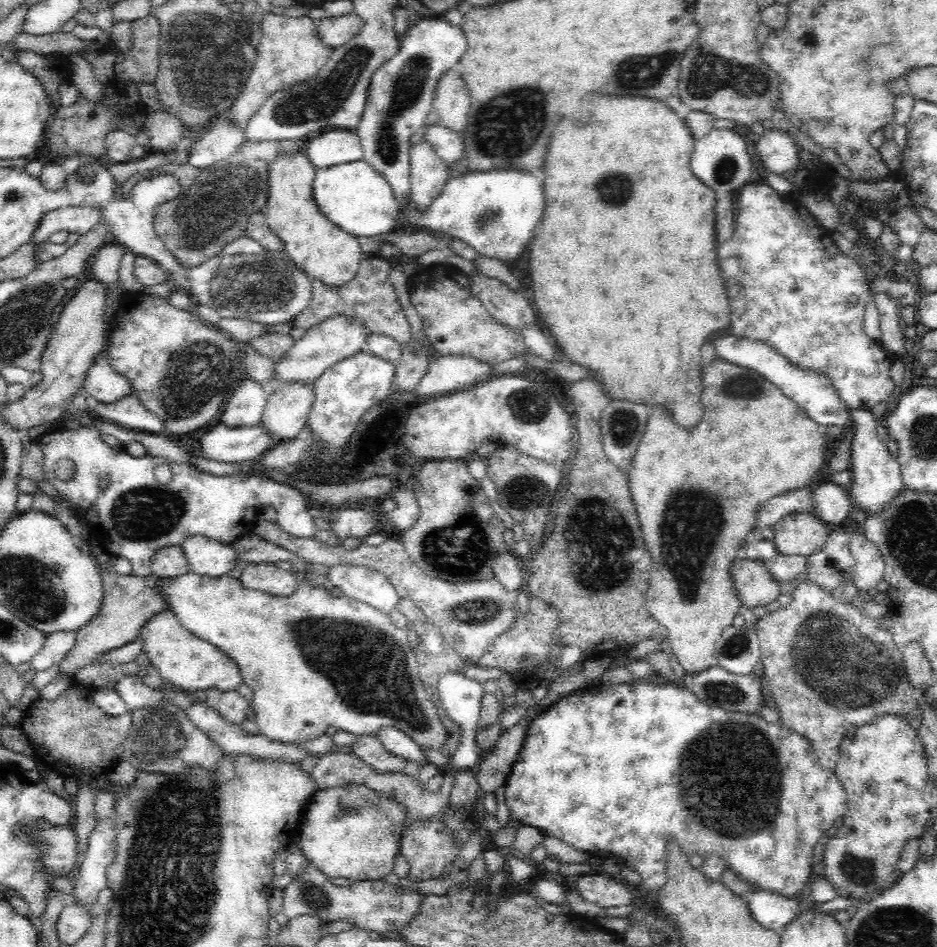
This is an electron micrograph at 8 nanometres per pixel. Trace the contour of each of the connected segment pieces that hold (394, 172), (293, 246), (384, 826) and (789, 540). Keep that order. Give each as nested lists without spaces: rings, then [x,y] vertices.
[[[424,16],[414,22],[413,27],[407,30],[406,36],[398,42],[398,50],[373,74],[362,120],[354,132],[360,139],[363,159],[380,172],[392,188],[399,209],[395,231],[402,234],[417,231],[408,221],[412,190],[409,172],[410,136],[421,131],[422,124],[426,122],[426,116],[433,110],[433,98],[441,76],[451,71],[454,64],[460,63],[466,49],[467,40],[462,25],[432,21],[430,17]]]
[[[304,149],[286,150],[278,154],[268,166],[268,193],[266,207],[261,210],[269,224],[270,230],[273,230],[284,243],[285,252],[288,254],[296,266],[305,272],[311,280],[321,280],[324,284],[332,286],[342,286],[350,278],[354,278],[360,258],[363,257],[358,240],[352,234],[339,229],[334,223],[328,221],[326,216],[318,209],[318,204],[314,201],[314,180],[317,170],[314,163],[310,162]]]
[[[366,786],[318,791],[302,814],[297,849],[328,877],[353,882],[378,880],[393,872],[404,820],[404,805],[383,798]]]
[[[809,511],[784,517],[772,529],[774,548],[786,556],[809,557],[824,546],[831,533],[826,523]]]

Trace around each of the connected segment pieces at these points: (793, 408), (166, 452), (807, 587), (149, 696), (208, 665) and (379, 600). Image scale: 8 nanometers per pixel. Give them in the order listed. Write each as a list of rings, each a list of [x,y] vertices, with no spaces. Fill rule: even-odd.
[[[717,356],[716,360],[712,360],[710,366],[706,366],[706,368],[704,366],[706,364],[701,366],[701,403],[704,406],[704,416],[702,416],[700,424],[690,427],[680,426],[674,420],[673,414],[669,411],[669,407],[665,406],[665,403],[656,404],[656,406],[649,408],[647,427],[642,435],[636,456],[634,456],[634,461],[627,476],[632,502],[639,518],[643,539],[646,540],[646,550],[652,556],[646,606],[652,618],[657,623],[660,623],[667,632],[665,641],[668,643],[669,651],[673,653],[673,658],[683,669],[684,677],[693,676],[693,678],[698,676],[698,674],[706,672],[706,670],[710,670],[710,668],[718,667],[715,644],[718,642],[721,634],[732,625],[732,620],[734,620],[734,616],[736,616],[741,605],[740,601],[738,601],[738,593],[734,589],[732,577],[730,577],[730,564],[732,564],[734,558],[740,556],[740,544],[747,537],[751,537],[751,531],[754,526],[757,526],[756,510],[758,506],[764,500],[768,500],[768,498],[774,498],[774,496],[807,487],[812,482],[814,474],[822,466],[826,466],[828,461],[828,439],[825,438],[825,427],[814,422],[806,414],[806,411],[801,406],[798,406],[797,402],[788,398],[773,382],[764,378],[756,370],[732,364],[720,356]]]
[[[130,432],[130,442],[141,442],[150,456],[162,456],[171,462],[194,465],[194,456],[190,456],[178,442],[172,442],[164,436],[150,436],[150,434],[136,434]]]
[[[809,577],[807,579],[795,579],[793,585],[794,588],[790,593],[791,601],[777,611],[766,612],[762,618],[756,620],[752,627],[759,640],[760,659],[762,666],[764,666],[764,682],[766,682],[766,688],[770,690],[770,696],[774,699],[774,704],[776,704],[776,708],[780,712],[780,718],[782,719],[780,724],[794,733],[800,734],[806,741],[810,742],[821,768],[833,772],[838,762],[841,742],[846,738],[850,728],[858,729],[883,715],[905,716],[910,710],[917,707],[916,693],[907,678],[901,651],[898,645],[894,643],[892,635],[890,635],[890,629],[882,629],[882,626],[879,626],[877,621],[872,621],[871,618],[866,617],[857,608],[856,604],[847,605],[838,598],[834,598],[828,591],[822,590],[822,587],[812,582]]]
[[[124,676],[122,680],[116,683],[114,690],[125,702],[128,712],[140,706],[154,706],[154,704],[166,700],[162,692],[145,686],[141,679],[131,676]]]
[[[162,611],[153,616],[140,631],[139,639],[143,642],[143,652],[150,663],[162,675],[164,685],[189,694],[192,691],[209,689],[231,692],[244,684],[242,672],[234,660],[217,646],[182,628],[172,611]]]
[[[339,564],[329,568],[327,587],[337,586],[344,596],[370,605],[383,615],[399,610],[402,600],[390,581],[376,570]]]

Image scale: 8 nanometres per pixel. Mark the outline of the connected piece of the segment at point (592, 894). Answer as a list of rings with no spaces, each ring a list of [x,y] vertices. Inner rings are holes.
[[[601,874],[579,876],[575,890],[588,904],[604,909],[633,904],[630,886],[618,884]]]

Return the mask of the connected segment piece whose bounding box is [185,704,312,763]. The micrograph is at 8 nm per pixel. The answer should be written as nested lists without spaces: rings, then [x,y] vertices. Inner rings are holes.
[[[206,704],[190,706],[190,708],[186,708],[185,712],[188,718],[190,718],[190,721],[192,721],[202,733],[206,734],[206,736],[210,738],[210,741],[226,755],[246,755],[253,759],[291,763],[299,763],[302,759],[312,755],[309,750],[303,748],[303,743],[288,743],[280,740],[272,740],[260,734],[250,735],[242,730],[240,725],[227,722]]]

